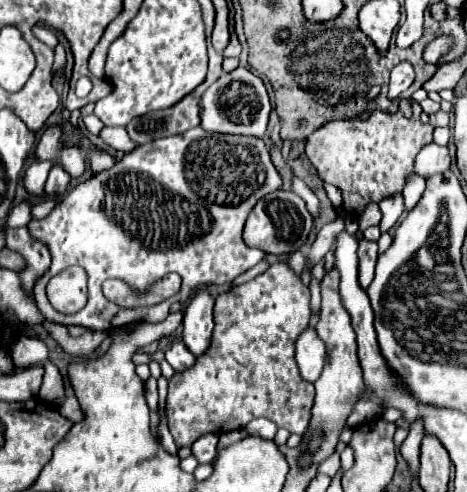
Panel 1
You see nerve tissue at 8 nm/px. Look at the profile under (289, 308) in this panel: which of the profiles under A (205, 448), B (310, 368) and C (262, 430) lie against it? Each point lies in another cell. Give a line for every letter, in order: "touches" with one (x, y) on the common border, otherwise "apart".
A: touches (204, 435)
B: touches (295, 358)
C: touches (263, 417)

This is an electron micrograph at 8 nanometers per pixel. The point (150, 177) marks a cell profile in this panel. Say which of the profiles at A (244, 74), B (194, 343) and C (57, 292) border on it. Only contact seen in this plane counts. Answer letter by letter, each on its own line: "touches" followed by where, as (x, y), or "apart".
A: touches (235, 134)
B: touches (191, 296)
C: touches (71, 266)

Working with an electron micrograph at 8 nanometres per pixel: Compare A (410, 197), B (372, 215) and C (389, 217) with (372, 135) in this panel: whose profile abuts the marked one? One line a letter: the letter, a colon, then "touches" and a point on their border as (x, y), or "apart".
A: touches (405, 182)
B: touches (365, 208)
C: touches (389, 197)

